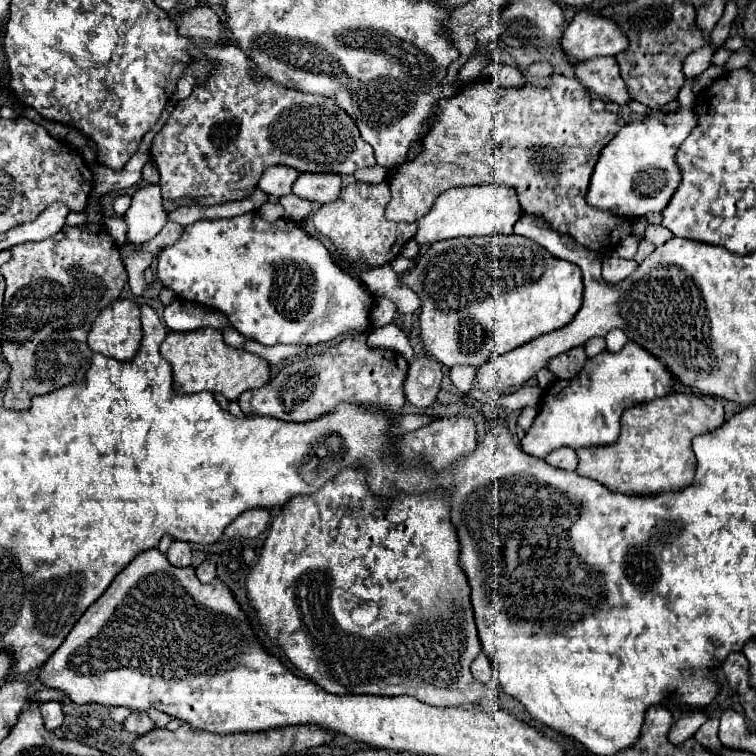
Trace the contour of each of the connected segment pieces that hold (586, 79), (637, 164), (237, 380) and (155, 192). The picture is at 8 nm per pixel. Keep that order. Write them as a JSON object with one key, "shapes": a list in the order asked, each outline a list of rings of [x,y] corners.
{"shapes":[[[[612,56],[592,58],[584,64],[572,64],[572,70],[576,72],[576,78],[600,98],[608,98],[620,106],[626,106],[630,102],[624,80],[618,72],[618,64]]],[[[678,108],[666,116],[644,116],[626,124],[602,150],[594,168],[586,200],[590,206],[610,210],[618,216],[638,218],[648,212],[662,212],[680,184],[676,152],[696,126],[692,108]]],[[[200,328],[194,332],[170,332],[160,346],[160,354],[172,364],[174,390],[178,394],[196,392],[220,392],[230,402],[250,388],[260,388],[270,380],[270,364],[256,354],[236,350],[222,340],[222,332],[214,328]]],[[[150,184],[140,188],[132,196],[132,206],[124,214],[128,224],[128,240],[132,244],[144,244],[152,240],[168,222],[166,210],[162,206],[160,184]]]]}

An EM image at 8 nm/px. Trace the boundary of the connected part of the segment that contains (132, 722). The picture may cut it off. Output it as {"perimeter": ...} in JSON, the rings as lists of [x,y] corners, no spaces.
{"perimeter":[[[132,712],[132,716],[126,718],[124,728],[126,728],[128,732],[136,734],[136,736],[144,736],[144,734],[148,734],[150,730],[154,730],[156,726],[152,724],[152,720],[148,718],[146,712]]]}

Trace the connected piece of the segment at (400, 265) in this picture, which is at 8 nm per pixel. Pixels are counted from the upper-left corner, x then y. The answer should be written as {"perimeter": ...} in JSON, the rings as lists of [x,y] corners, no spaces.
{"perimeter":[[[398,256],[398,258],[392,262],[392,268],[394,268],[396,274],[404,274],[404,272],[408,272],[410,268],[414,268],[416,262],[418,262],[416,258],[404,258],[404,256]]]}

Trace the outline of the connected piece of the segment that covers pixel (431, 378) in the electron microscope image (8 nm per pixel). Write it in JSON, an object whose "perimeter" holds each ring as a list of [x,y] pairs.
{"perimeter":[[[414,358],[410,362],[408,378],[404,384],[406,398],[418,408],[428,408],[436,400],[440,380],[442,380],[442,370],[436,360]]]}

